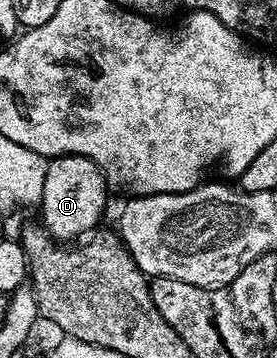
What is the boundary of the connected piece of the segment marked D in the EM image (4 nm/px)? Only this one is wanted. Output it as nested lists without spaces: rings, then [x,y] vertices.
[[[63,155],[52,158],[47,164],[47,175],[43,179],[43,195],[39,206],[40,224],[49,232],[54,241],[76,242],[92,234],[100,226],[97,224],[105,213],[109,193],[111,194],[111,189],[103,171],[90,157]]]

